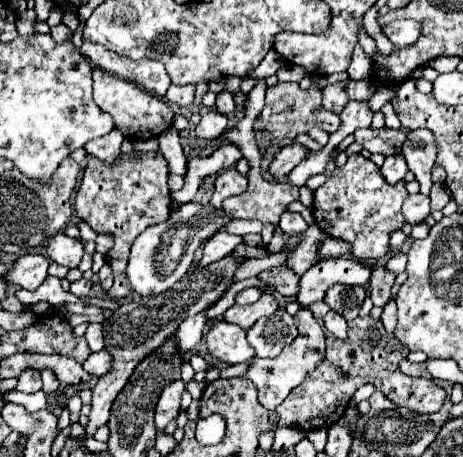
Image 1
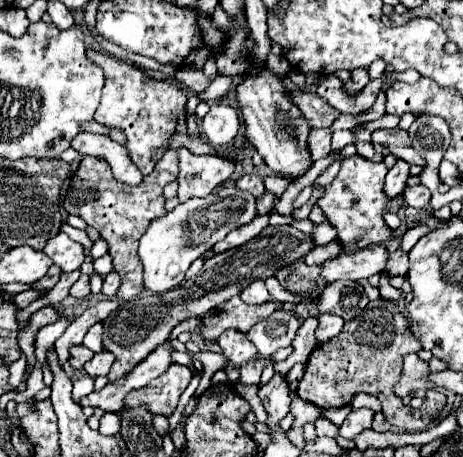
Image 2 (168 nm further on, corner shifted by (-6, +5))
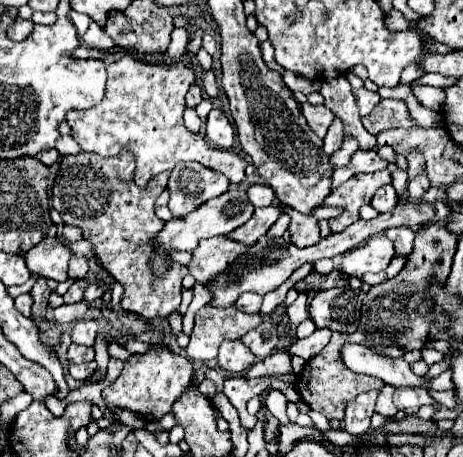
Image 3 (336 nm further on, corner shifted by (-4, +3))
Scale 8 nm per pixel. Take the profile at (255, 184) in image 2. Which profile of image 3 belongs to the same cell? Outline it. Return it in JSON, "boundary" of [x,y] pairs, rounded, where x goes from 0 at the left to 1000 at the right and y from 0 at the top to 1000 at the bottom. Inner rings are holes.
{"boundary":[[[564,403],[542,407],[542,411],[533,416],[533,425],[538,425],[538,438],[542,438],[542,446],[546,446],[551,455],[559,455],[559,451],[581,451],[585,438],[594,433],[590,416],[585,416],[581,407],[564,407]]]}

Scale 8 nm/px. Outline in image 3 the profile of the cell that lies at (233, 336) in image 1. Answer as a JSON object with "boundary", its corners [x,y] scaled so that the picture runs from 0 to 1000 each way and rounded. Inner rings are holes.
{"boundary":[[[490,744],[473,761],[473,801],[490,814],[521,818],[538,810],[551,796],[546,775],[538,775],[538,761],[521,753],[516,744]]]}

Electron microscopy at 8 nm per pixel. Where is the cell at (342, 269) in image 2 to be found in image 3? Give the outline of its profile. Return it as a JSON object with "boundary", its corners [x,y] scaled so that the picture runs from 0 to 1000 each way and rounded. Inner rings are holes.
{"boundary":[[[810,512],[797,534],[741,556],[737,586],[754,604],[784,604],[788,595],[823,595],[853,560],[853,538],[832,512]]]}

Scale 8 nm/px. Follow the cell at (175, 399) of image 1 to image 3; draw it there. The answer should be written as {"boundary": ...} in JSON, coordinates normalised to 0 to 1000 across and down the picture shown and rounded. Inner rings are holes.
{"boundary":[[[317,766],[309,775],[287,775],[266,801],[261,823],[222,853],[222,875],[257,893],[274,893],[309,910],[317,923],[352,915],[391,858],[413,840],[417,796],[408,783],[378,775],[369,766]]]}

